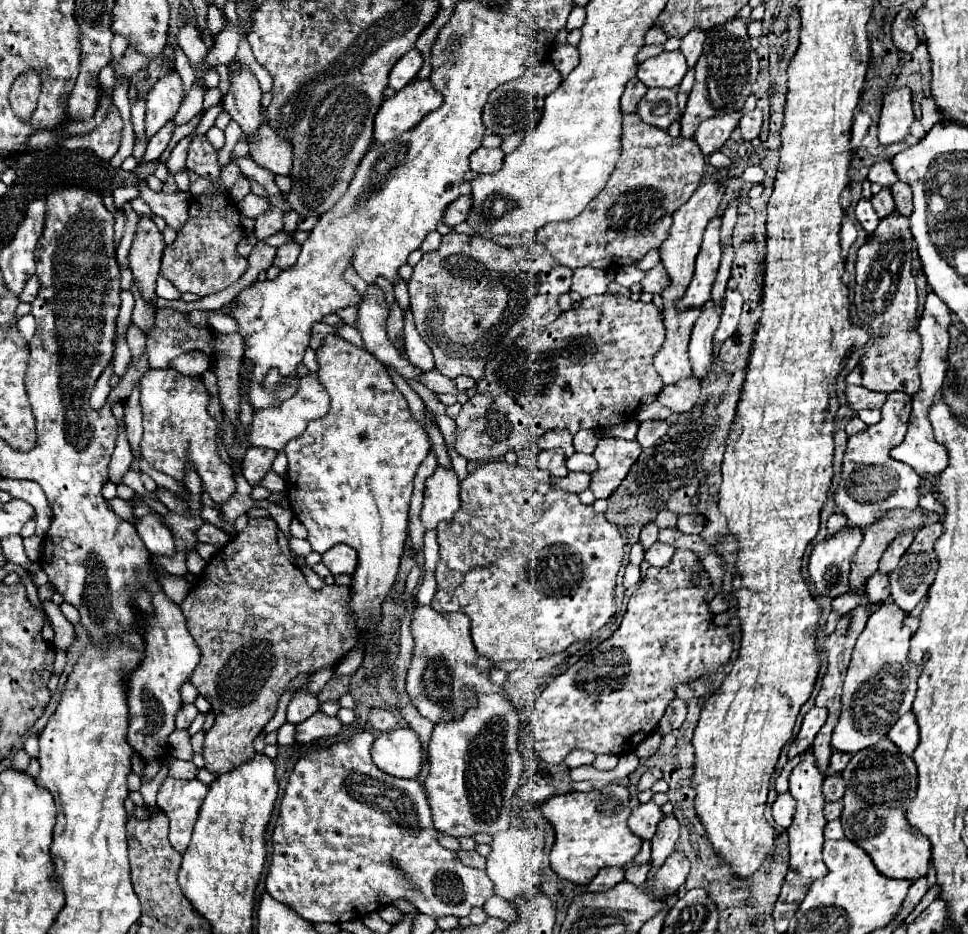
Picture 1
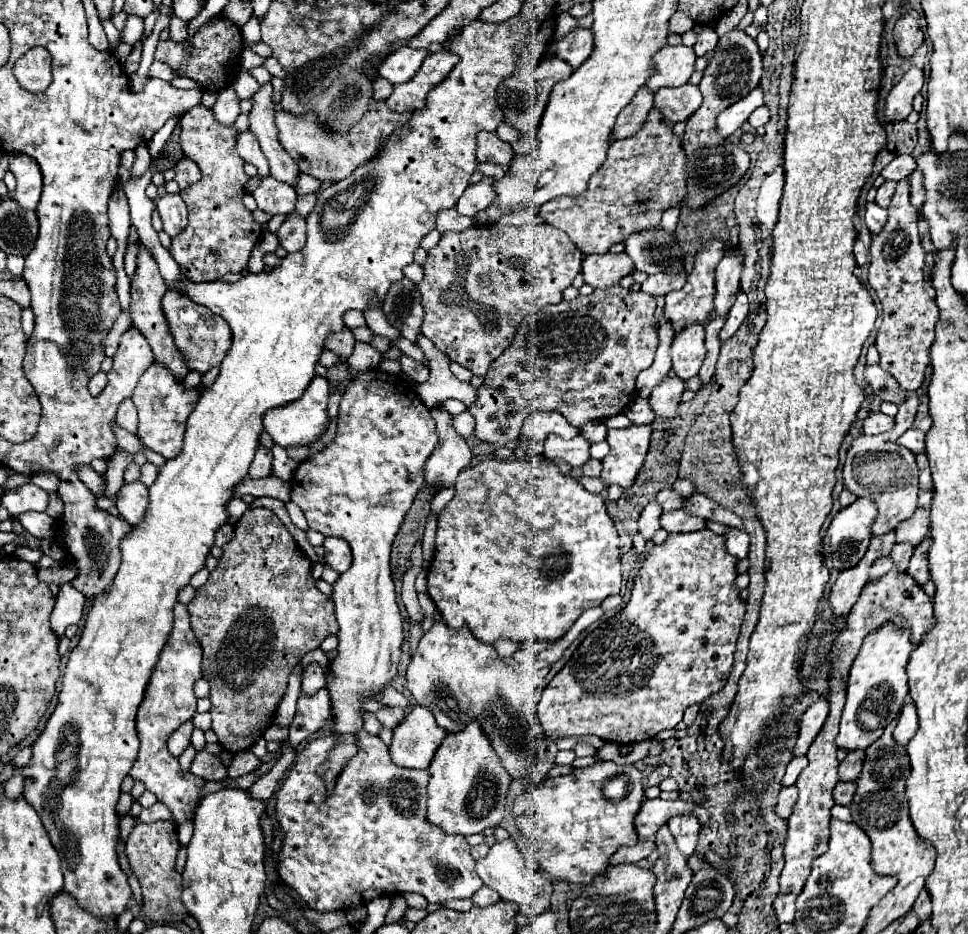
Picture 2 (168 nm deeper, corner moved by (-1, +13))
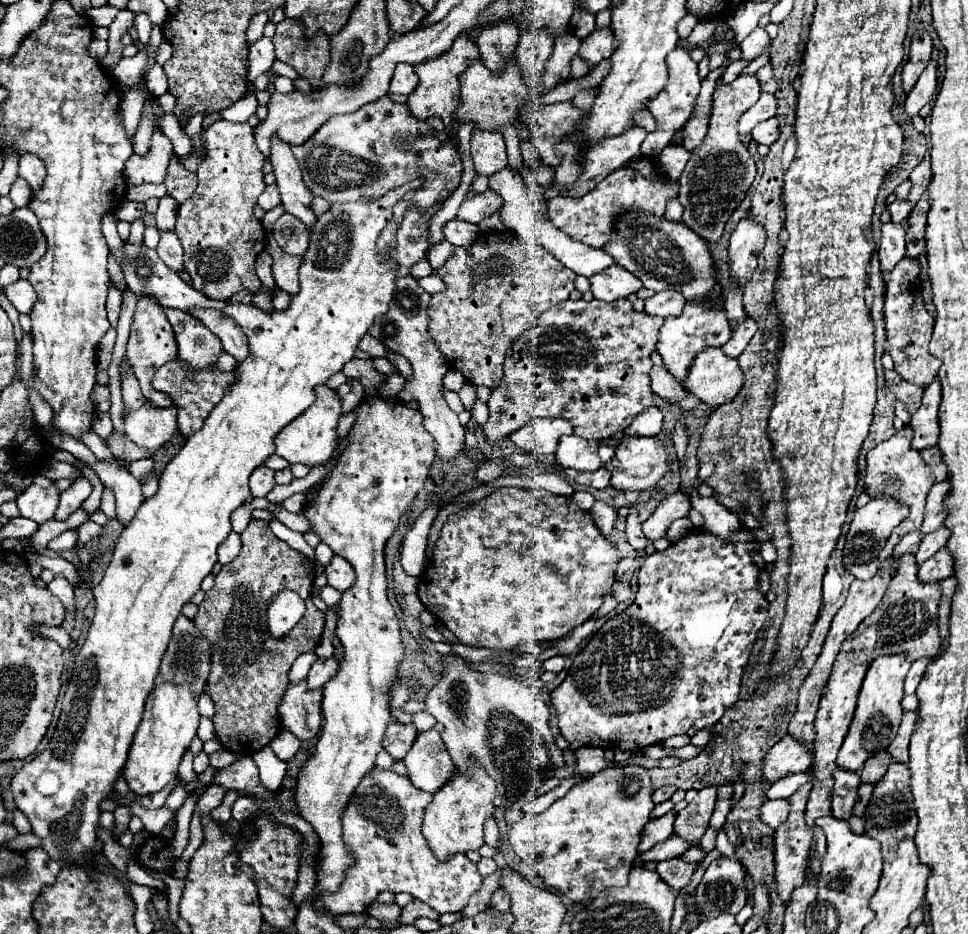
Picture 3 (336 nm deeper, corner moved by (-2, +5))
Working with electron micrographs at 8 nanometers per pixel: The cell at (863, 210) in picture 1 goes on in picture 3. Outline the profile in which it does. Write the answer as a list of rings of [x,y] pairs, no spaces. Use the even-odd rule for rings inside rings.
[[[883,224],[881,228],[881,244],[879,244],[881,272],[891,272],[899,260],[905,258],[905,230],[901,224]]]

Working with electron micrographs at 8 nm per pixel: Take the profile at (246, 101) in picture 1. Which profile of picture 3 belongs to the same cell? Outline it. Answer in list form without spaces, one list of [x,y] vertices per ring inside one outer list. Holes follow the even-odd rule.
[[[273,138],[273,150],[271,150],[269,162],[275,168],[275,178],[277,178],[275,182],[279,186],[285,212],[299,218],[311,230],[311,226],[317,220],[317,216],[311,210],[313,194],[303,182],[301,168],[297,164],[291,148],[285,146],[285,142],[277,142],[277,138]]]

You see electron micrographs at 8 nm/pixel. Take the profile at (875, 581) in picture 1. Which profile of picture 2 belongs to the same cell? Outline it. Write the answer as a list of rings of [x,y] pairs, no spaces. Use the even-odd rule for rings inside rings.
[[[894,544],[892,552],[890,552],[894,566],[900,566],[900,564],[902,564],[902,568],[904,568],[904,566],[908,564],[910,556],[912,556],[912,550],[914,550],[914,546],[908,546],[908,544]]]

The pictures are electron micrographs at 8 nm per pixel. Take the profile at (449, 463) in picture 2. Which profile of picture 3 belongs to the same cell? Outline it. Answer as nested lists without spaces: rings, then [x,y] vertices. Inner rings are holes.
[[[411,276],[399,278],[389,310],[373,320],[373,328],[369,334],[377,338],[387,350],[401,354],[409,360],[413,368],[413,376],[405,380],[405,388],[399,392],[399,400],[401,402],[415,400],[419,404],[423,426],[435,438],[437,454],[443,460],[453,460],[455,454],[461,452],[461,446],[465,442],[465,428],[459,424],[457,414],[447,406],[443,398],[443,376],[449,370],[449,366],[445,356],[429,336],[429,314],[427,314],[429,298],[431,296],[417,284],[417,280],[413,280]]]

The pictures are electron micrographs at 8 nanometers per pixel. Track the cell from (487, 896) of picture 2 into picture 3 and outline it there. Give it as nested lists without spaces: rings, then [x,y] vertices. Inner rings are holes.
[[[503,888],[495,890],[495,892],[493,892],[493,896],[491,896],[491,908],[499,910],[499,912],[507,912],[507,910],[509,910],[509,906],[511,906],[509,894],[507,894]]]

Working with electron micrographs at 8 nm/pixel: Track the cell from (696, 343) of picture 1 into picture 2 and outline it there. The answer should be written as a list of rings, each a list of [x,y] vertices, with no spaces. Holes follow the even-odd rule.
[[[734,250],[732,254],[724,254],[716,268],[716,296],[714,296],[714,310],[708,316],[708,322],[726,316],[736,300],[740,290],[740,252]]]

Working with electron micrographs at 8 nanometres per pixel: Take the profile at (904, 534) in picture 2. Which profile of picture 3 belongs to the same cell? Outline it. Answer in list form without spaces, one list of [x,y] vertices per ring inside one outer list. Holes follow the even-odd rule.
[[[943,480],[939,484],[933,486],[933,490],[927,496],[927,508],[925,508],[925,522],[921,524],[921,532],[923,534],[931,534],[933,530],[937,530],[945,518],[947,518],[947,508],[945,508],[945,498],[951,492],[951,484],[949,480]]]

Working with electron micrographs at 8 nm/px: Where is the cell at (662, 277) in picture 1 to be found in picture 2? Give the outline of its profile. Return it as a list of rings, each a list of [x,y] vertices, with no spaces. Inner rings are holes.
[[[656,272],[650,274],[644,282],[642,282],[642,290],[652,294],[652,296],[664,296],[670,290],[678,290],[682,288],[686,282],[686,272],[680,274],[670,274],[670,272]]]

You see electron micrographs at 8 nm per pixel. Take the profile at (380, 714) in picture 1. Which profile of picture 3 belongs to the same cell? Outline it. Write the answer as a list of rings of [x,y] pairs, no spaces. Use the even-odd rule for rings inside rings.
[[[391,722],[385,730],[383,748],[389,752],[389,756],[393,760],[403,760],[405,754],[409,752],[409,748],[413,746],[415,738],[417,738],[417,730],[415,730],[413,724],[401,726],[397,722]]]

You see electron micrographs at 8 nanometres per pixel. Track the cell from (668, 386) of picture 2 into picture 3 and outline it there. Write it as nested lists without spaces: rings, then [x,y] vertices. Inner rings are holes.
[[[653,366],[649,370],[649,376],[651,376],[651,390],[659,398],[663,398],[663,400],[671,400],[671,398],[681,400],[681,398],[687,396],[687,390],[677,386],[677,382],[673,382],[671,374],[663,366]]]

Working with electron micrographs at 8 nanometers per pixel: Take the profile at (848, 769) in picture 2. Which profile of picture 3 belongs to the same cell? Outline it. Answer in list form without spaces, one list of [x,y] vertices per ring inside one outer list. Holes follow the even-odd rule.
[[[889,752],[875,754],[873,758],[869,758],[869,762],[865,762],[865,770],[861,772],[861,782],[873,782],[873,784],[879,782],[885,776],[891,762],[893,758]]]

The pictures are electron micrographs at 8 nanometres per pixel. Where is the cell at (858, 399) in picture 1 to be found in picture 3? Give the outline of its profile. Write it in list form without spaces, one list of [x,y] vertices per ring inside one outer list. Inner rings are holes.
[[[887,370],[885,380],[887,380],[887,388],[895,394],[897,400],[907,404],[907,410],[911,414],[913,414],[913,410],[917,410],[917,406],[921,406],[921,396],[925,392],[923,386],[917,386],[917,384],[903,380],[895,370]]]

